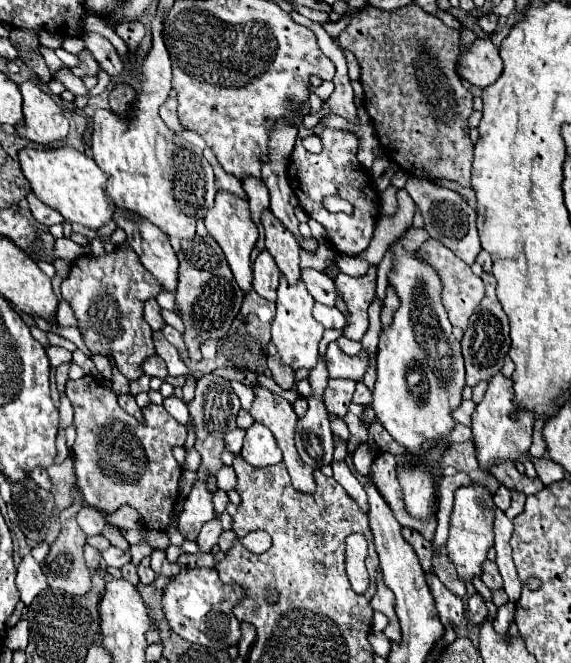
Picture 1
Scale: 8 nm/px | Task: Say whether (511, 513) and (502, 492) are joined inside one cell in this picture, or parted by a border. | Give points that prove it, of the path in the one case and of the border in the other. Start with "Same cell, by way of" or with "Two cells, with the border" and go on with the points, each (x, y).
Two cells, with the border (505, 512), (507, 511), (507, 509), (509, 509), (512, 501), (510, 489)

